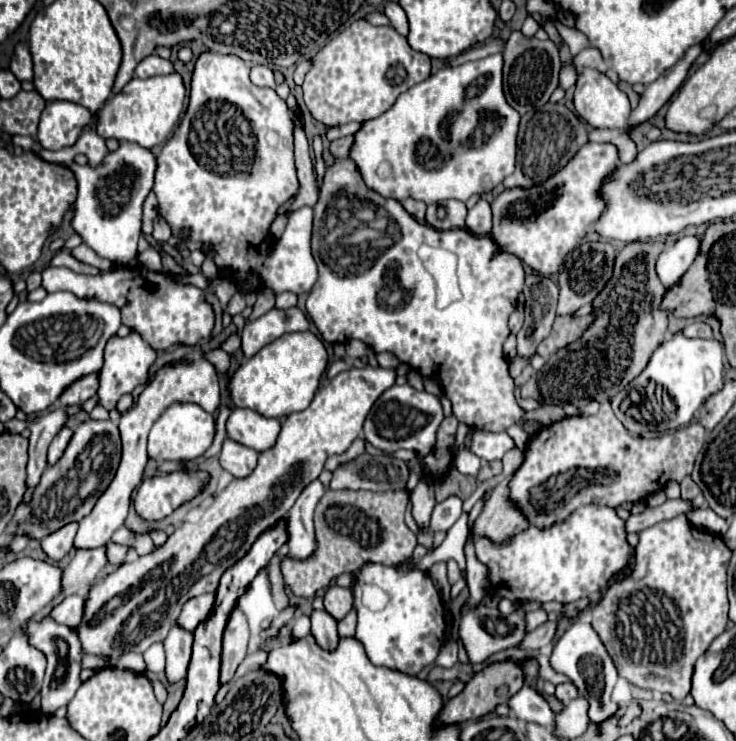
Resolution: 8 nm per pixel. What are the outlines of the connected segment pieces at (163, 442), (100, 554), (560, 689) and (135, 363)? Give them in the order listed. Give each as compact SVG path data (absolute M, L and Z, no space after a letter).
M173 402L149 432L149 458L153 460L193 460L201 456L215 438L215 418L199 404Z
M101 548L101 550L79 550L75 554L75 558L71 560L71 564L63 570L63 576L61 576L61 592L45 608L41 608L39 612L35 612L27 622L31 622L31 620L39 622L39 620L49 618L51 610L65 596L71 596L71 594L77 594L79 590L89 588L89 584L95 580L95 576L101 572L101 568L105 564L107 564L105 548Z
M571 682L557 684L557 692L555 692L555 696L557 696L563 704L569 704L569 702L577 696L577 688L575 688Z
M129 334L125 338L113 336L109 340L109 346L105 348L105 364L103 364L101 372L99 372L99 378L101 378L101 386L99 386L99 392L97 392L99 404L105 410L113 410L117 400L123 394L129 394L129 392L133 392L135 386L145 384L149 366L155 362L155 358L157 358L157 352L149 350L149 346L145 346L145 342L143 342L143 338L139 334Z

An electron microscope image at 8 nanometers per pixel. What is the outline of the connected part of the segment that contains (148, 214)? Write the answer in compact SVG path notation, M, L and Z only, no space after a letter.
M149 192L149 196L143 202L143 232L151 234L153 232L153 220L157 218L157 198L153 192Z

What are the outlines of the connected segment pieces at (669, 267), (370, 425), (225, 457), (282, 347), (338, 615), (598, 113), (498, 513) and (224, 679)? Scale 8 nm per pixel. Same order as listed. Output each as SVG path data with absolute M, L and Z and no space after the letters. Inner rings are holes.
M683 236L669 250L661 252L655 264L657 276L665 286L673 286L675 278L685 274L685 270L693 264L699 254L699 240L693 236Z
M395 384L389 390L385 390L381 394L381 398L373 404L373 408L363 424L363 436L373 448L377 448L385 454L405 448L405 450L415 450L415 452L427 456L435 446L435 440L437 440L435 434L437 434L437 428L443 422L443 418L445 418L443 406L437 396L433 396L429 392L419 392L409 384L403 384L403 386Z
M227 438L223 442L223 448L221 448L221 466L225 470L229 470L235 478L247 478L255 466L257 466L257 458L259 458L259 452L253 450L253 448L247 448L231 438Z
M307 330L307 332L283 334L275 342L261 348L253 358L245 360L231 374L227 390L229 390L229 396L235 404L235 408L249 408L249 410L255 410L255 412L259 412L261 416L267 416L267 418L283 418L283 416L289 416L291 412L301 412L309 406L325 368L327 368L327 350L325 350L323 342L313 332Z
M331 586L327 592L325 592L325 610L335 618L335 620L341 620L347 616L347 612L353 608L353 594L351 590L347 588L341 588L341 586Z
M595 70L583 72L577 78L573 102L575 102L575 110L577 110L579 118L583 118L593 128L625 128L625 122L631 114L627 94L623 90L619 90L617 84L611 82L603 72L595 72Z
M505 478L491 490L489 500L485 502L481 514L473 524L473 538L487 538L495 544L505 544L513 536L529 528L525 518L521 518L521 514L517 514L517 510L513 510L513 506L505 502L505 482L509 482L509 478Z
M239 608L233 610L229 624L223 634L223 656L221 656L221 686L231 682L237 666L243 662L249 646L249 626Z

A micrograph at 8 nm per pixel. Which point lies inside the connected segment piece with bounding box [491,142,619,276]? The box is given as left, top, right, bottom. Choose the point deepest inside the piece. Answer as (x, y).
(542, 225)

